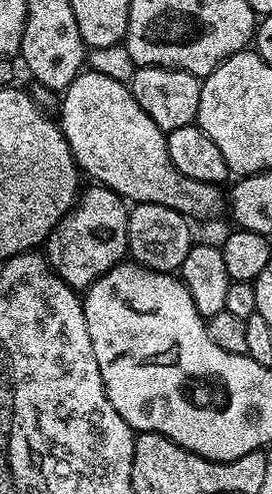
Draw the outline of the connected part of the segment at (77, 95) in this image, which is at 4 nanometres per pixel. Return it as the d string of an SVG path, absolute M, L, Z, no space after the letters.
M87 69L78 74L76 80L63 91L58 109L58 123L62 134L69 144L70 154L79 169L93 178L95 183L116 191L125 201L140 203L156 203L180 212L188 220L212 220L226 210L226 194L219 185L204 181L189 180L168 156L168 146L165 131L153 123L140 104L136 103L129 87L110 76L104 76L95 70Z

